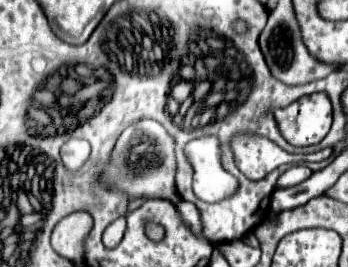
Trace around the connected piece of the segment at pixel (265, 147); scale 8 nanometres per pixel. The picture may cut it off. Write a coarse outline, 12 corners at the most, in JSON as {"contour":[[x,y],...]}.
{"contour":[[236,136],[236,166],[260,180],[282,164],[320,162],[332,152],[288,154],[268,138]]}

